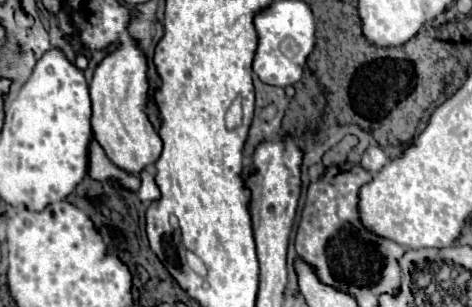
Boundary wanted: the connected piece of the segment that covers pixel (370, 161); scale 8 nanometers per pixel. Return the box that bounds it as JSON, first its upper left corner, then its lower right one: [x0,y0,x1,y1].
[362,146,388,174]

